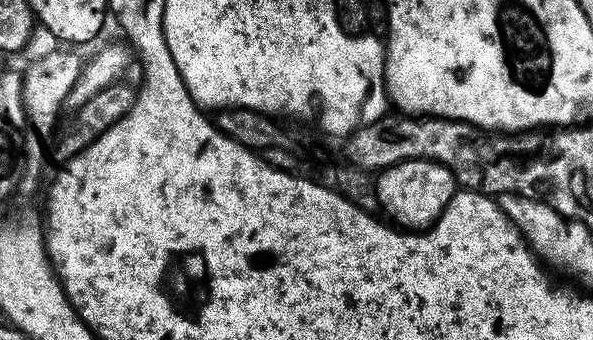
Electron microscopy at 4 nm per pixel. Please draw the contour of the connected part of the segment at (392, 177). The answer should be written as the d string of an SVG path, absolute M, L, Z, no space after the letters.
M433 159L399 161L397 165L381 170L377 177L376 197L378 193L379 203L399 221L399 226L410 231L429 230L456 192L455 174Z

